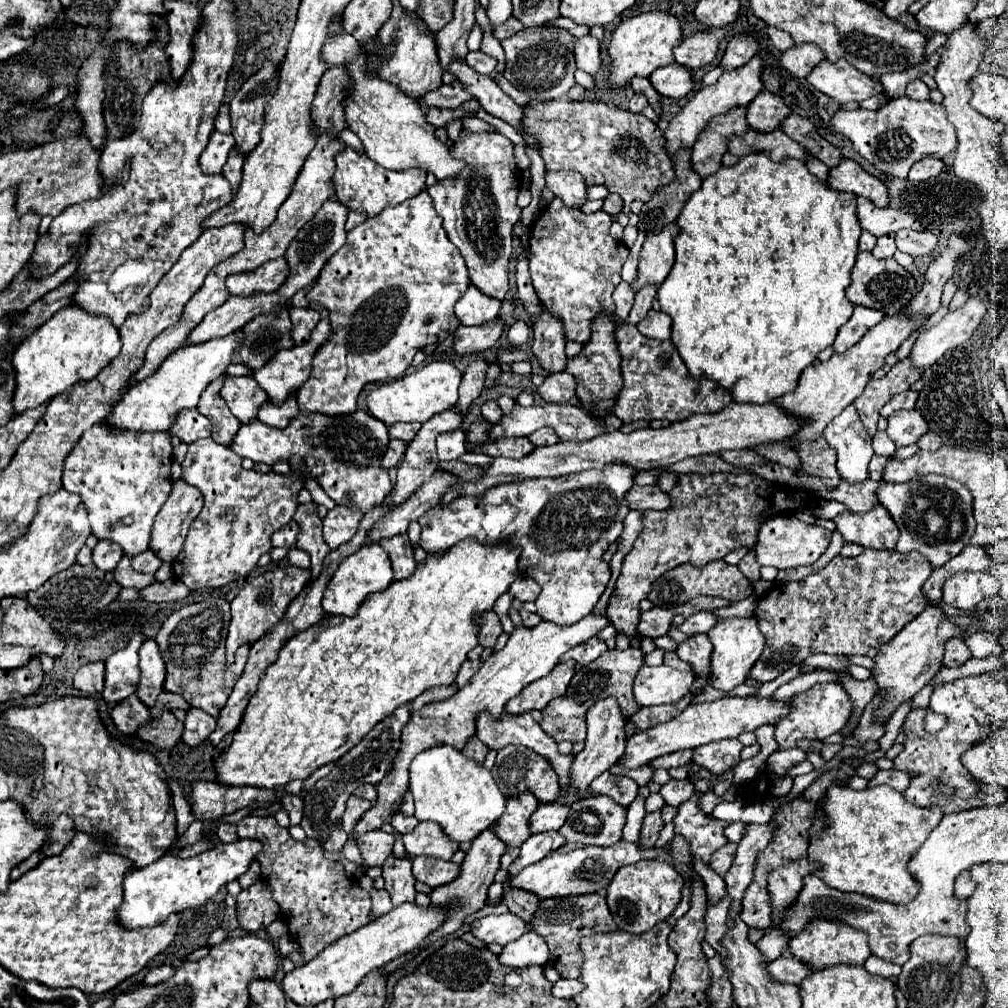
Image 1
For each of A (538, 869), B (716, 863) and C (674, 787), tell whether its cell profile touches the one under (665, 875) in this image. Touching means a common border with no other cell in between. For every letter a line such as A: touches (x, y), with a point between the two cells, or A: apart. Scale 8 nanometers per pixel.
A: touches (634, 863)
B: apart
C: apart

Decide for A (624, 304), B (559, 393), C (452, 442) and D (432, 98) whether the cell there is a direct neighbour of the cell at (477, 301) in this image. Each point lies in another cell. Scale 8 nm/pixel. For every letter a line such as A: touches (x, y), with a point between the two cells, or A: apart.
A: apart
B: apart
C: apart
D: apart

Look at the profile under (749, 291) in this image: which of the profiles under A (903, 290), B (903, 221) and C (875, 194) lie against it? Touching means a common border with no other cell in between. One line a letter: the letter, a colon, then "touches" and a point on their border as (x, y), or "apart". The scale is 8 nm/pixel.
A: touches (851, 280)
B: touches (856, 214)
C: touches (841, 191)

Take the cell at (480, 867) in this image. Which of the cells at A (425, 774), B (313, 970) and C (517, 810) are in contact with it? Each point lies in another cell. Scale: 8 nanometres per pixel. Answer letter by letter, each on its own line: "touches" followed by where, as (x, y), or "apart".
A: touches (482, 831)
B: touches (420, 944)
C: touches (499, 837)

